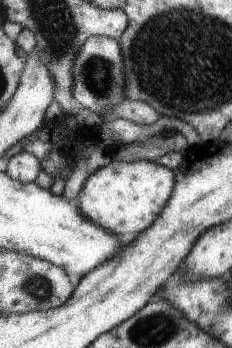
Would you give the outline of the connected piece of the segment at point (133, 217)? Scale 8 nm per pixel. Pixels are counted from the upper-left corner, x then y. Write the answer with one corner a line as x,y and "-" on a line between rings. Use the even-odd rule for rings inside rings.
112,161
93,172
83,184
79,207
96,224
120,238
134,238
156,222
177,186
176,173
150,161

